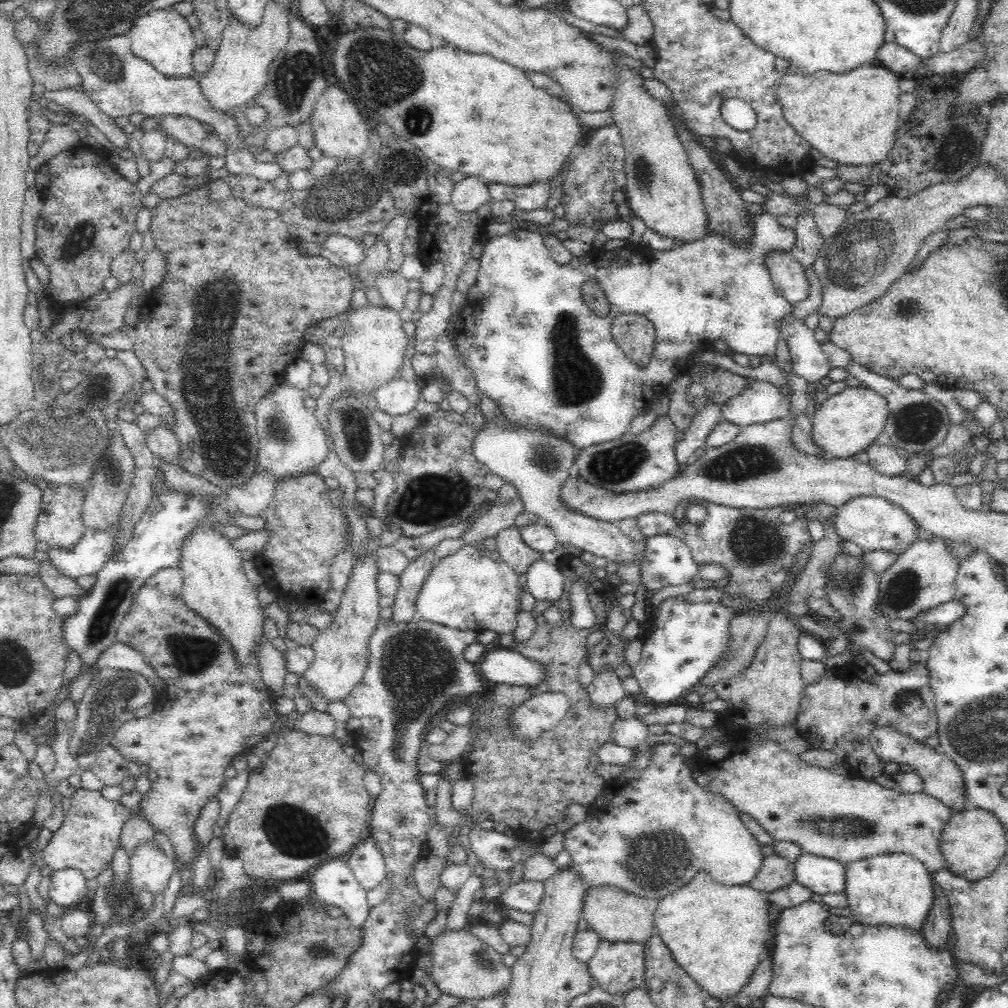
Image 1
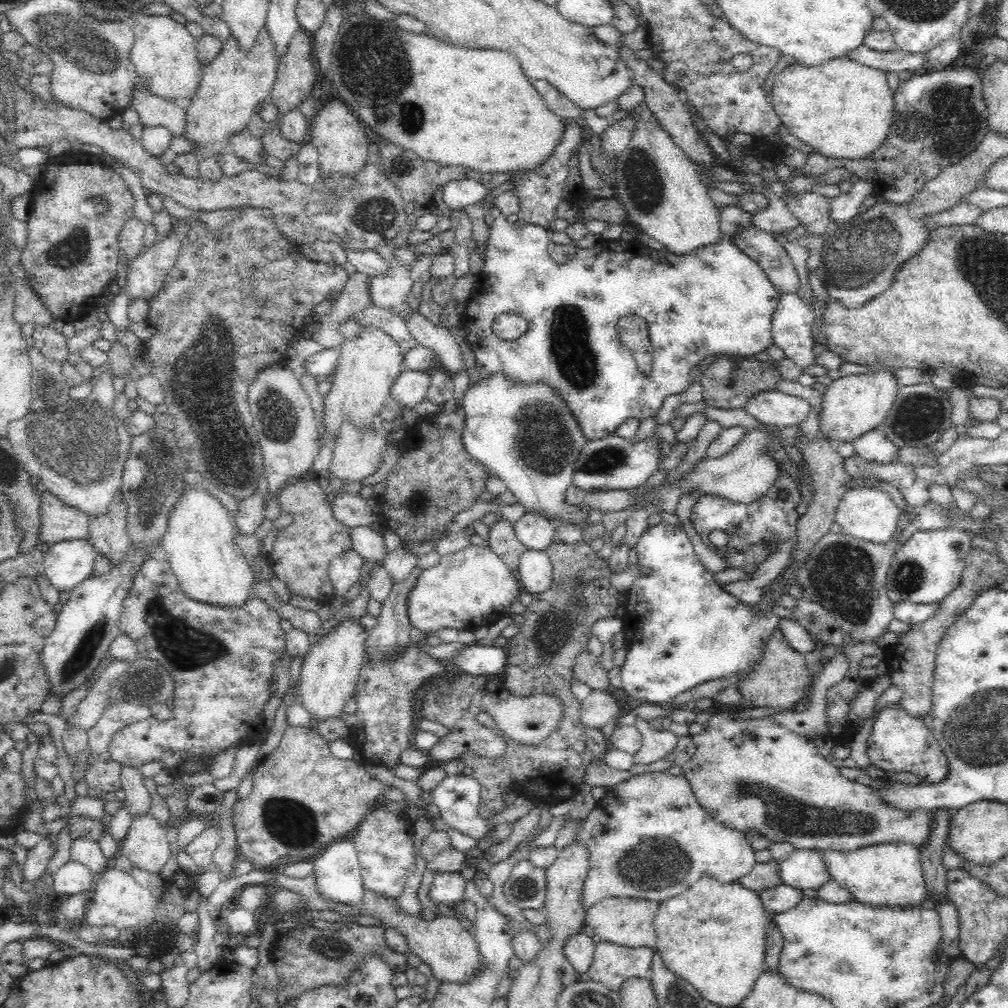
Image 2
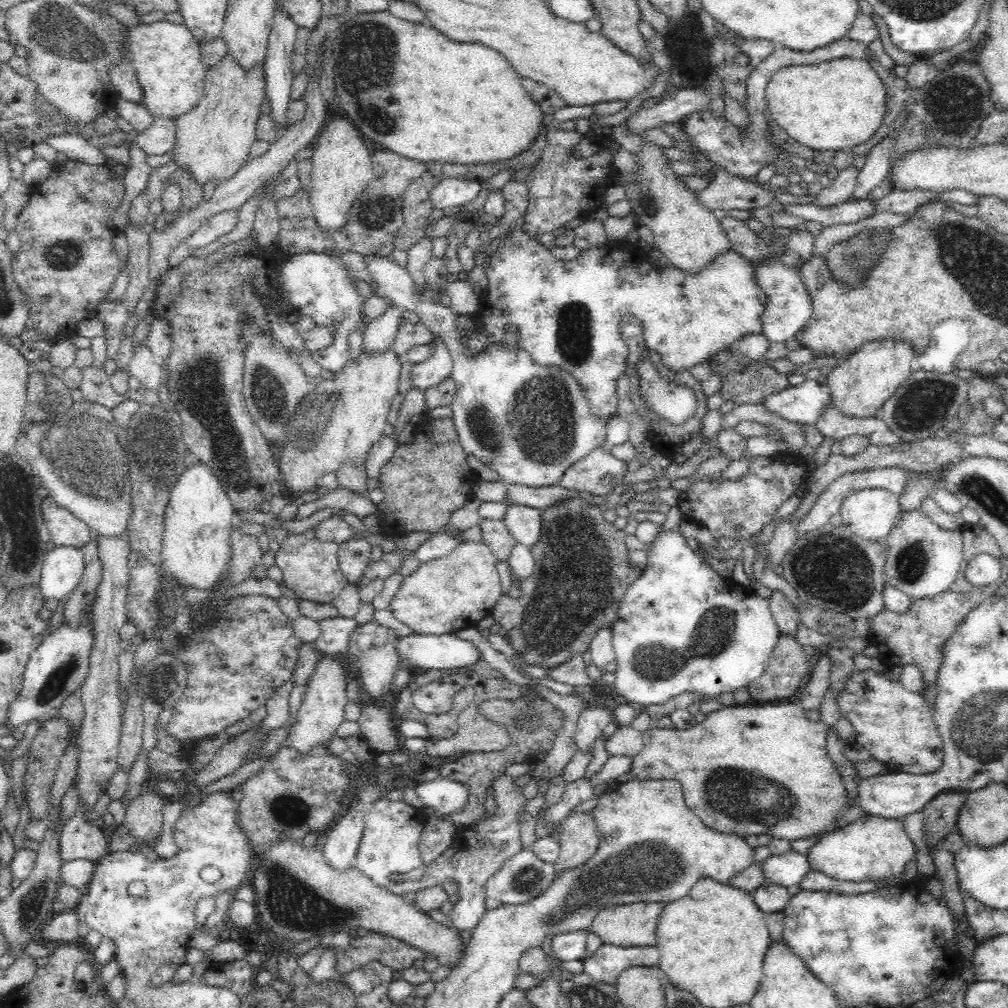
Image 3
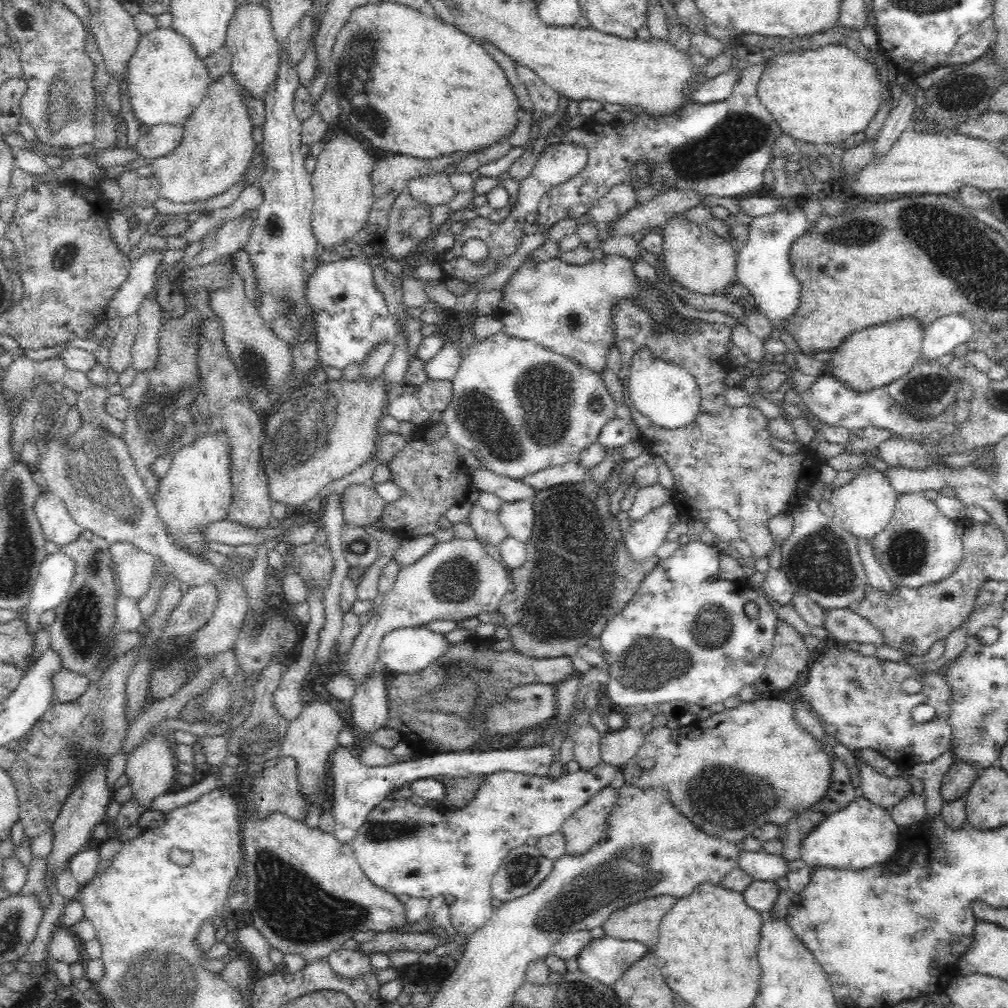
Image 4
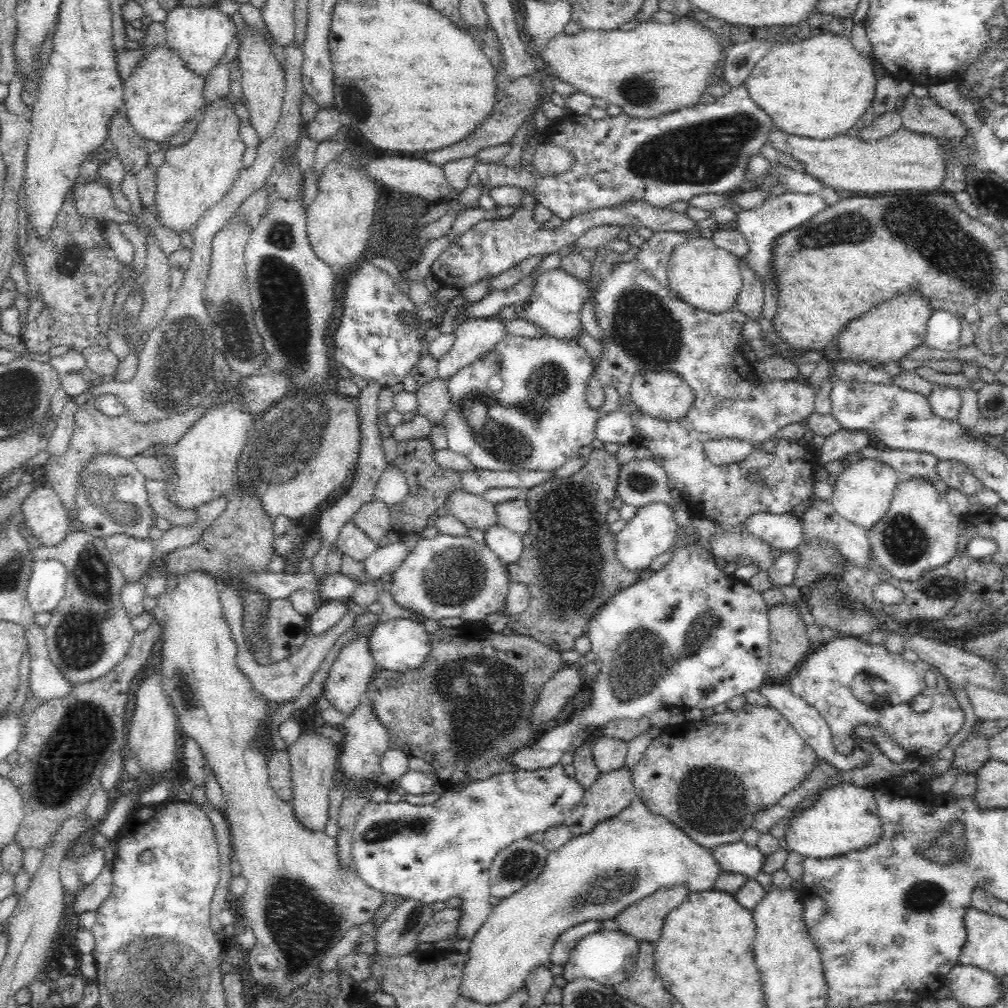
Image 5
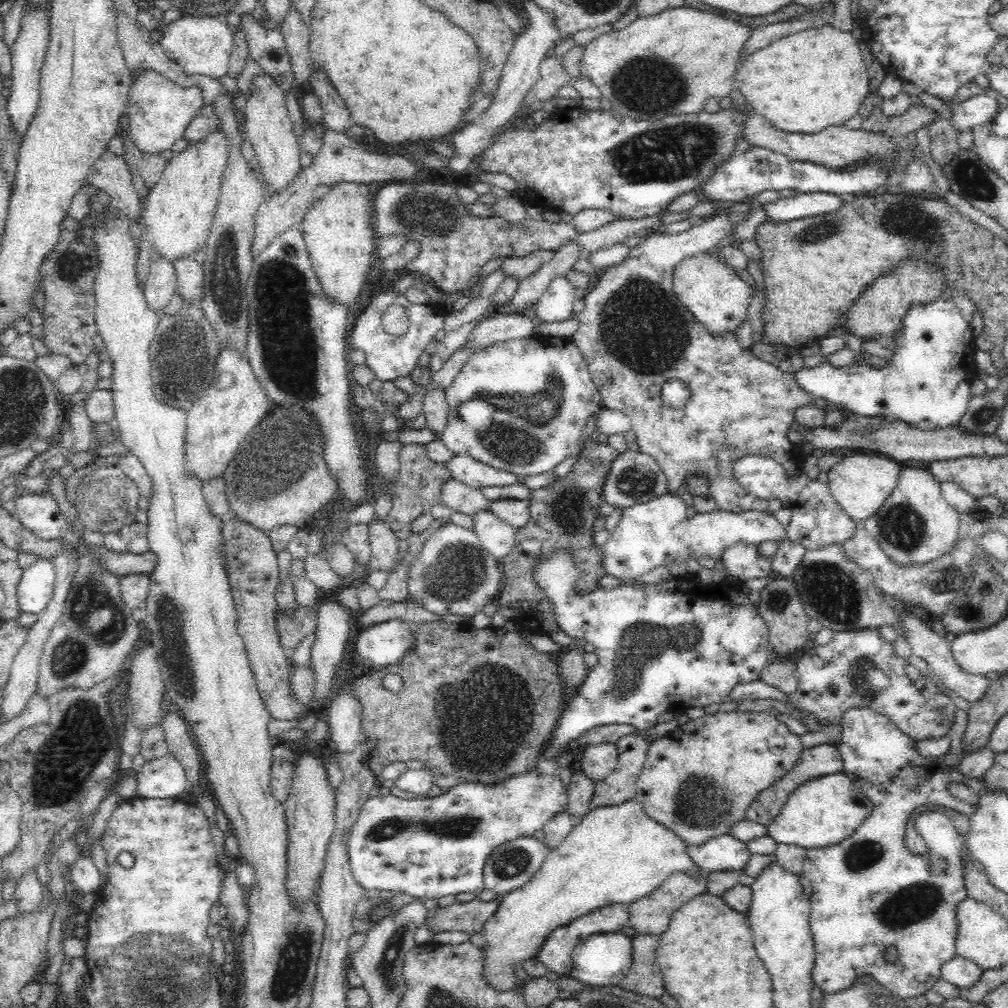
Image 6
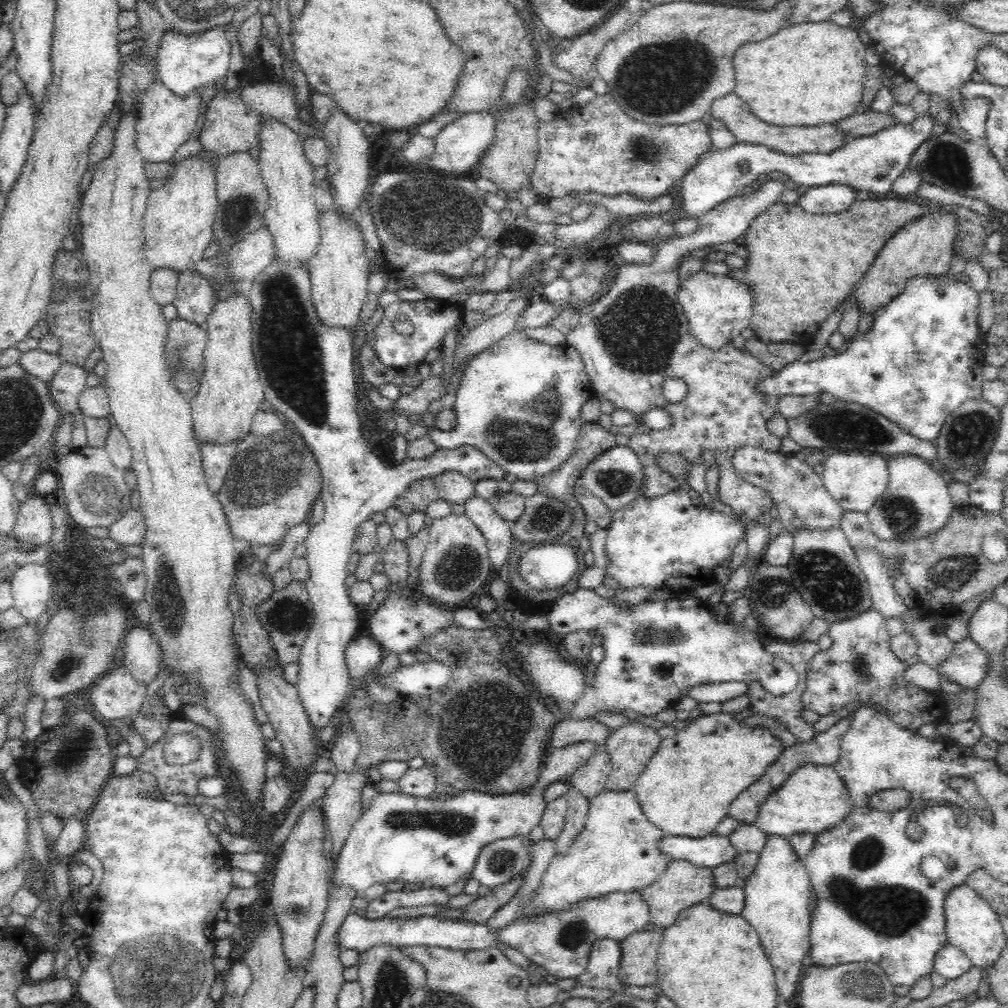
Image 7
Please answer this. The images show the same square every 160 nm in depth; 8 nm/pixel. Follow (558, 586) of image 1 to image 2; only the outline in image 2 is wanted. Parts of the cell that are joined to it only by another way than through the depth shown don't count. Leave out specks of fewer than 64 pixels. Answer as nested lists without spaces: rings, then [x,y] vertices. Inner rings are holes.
[[[526,549],[522,552],[516,577],[523,591],[536,594],[546,590],[552,583],[552,566],[546,551]]]

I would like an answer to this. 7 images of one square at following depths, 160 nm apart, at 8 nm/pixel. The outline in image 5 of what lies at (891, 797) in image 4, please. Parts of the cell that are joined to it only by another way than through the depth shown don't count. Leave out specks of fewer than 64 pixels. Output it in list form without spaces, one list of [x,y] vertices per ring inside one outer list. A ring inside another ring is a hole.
[[[766,681],[763,685],[760,685],[759,688],[756,688],[756,690],[765,696],[770,705],[784,716],[784,718],[796,729],[796,732],[806,741],[806,744],[809,744],[814,749],[814,752],[819,758],[823,758],[826,762],[833,764],[840,770],[852,770],[852,768],[864,768],[864,766],[868,766],[870,756],[868,756],[868,751],[862,751],[860,745],[855,745],[854,754],[843,755],[840,753],[833,743],[831,730],[829,729],[825,718],[816,711],[816,708],[813,708],[810,704],[807,704],[804,699],[796,696],[788,688],[786,683],[780,684],[778,682]]]

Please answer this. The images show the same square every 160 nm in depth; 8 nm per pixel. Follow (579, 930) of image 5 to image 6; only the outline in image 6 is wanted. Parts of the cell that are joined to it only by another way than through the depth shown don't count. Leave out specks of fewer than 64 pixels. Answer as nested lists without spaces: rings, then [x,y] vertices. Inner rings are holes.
[[[622,903],[605,905],[600,909],[593,910],[588,915],[580,916],[577,920],[572,920],[569,924],[555,928],[551,936],[548,936],[548,939],[540,946],[539,952],[534,958],[547,967],[548,971],[556,973],[558,976],[568,977],[570,972],[574,970],[574,964],[571,961],[572,952],[574,952],[574,948],[580,942],[584,942],[588,936],[595,935],[596,933],[610,934],[621,932],[621,928],[627,926],[628,920],[630,920],[628,905]]]

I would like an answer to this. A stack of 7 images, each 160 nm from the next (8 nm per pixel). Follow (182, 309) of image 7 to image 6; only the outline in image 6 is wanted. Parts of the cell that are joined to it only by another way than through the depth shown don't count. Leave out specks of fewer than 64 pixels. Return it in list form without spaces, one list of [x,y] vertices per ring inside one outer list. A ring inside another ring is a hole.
[[[180,257],[173,261],[177,274],[176,293],[184,304],[200,303],[203,295],[203,266],[196,257]]]

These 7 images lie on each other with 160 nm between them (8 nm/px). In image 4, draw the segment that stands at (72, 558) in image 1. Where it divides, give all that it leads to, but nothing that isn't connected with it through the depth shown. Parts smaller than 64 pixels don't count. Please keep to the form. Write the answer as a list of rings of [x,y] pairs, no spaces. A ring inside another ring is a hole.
[[[58,551],[47,554],[41,563],[39,576],[30,592],[26,610],[28,635],[35,638],[41,629],[39,618],[46,610],[55,609],[68,594],[75,574],[74,562],[68,555]]]

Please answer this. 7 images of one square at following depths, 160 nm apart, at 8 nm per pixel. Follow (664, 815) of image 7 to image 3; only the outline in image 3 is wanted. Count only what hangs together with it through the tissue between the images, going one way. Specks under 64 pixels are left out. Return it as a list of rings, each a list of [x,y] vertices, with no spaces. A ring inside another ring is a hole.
[[[750,702],[752,706],[730,706],[730,708],[722,708],[722,710],[707,710],[707,716],[702,722],[696,723],[687,729],[676,728],[652,728],[644,731],[642,734],[631,725],[618,727],[613,734],[608,736],[605,742],[605,749],[608,755],[628,755],[632,758],[630,770],[628,773],[632,775],[632,779],[644,780],[676,780],[682,787],[682,797],[684,797],[684,804],[686,807],[692,809],[700,817],[700,821],[706,827],[712,830],[724,833],[727,835],[738,835],[747,837],[750,834],[770,834],[773,838],[785,838],[786,840],[796,840],[796,838],[806,838],[806,836],[814,836],[814,834],[824,834],[830,830],[836,830],[852,820],[858,820],[864,811],[860,808],[859,804],[854,803],[848,805],[846,799],[846,789],[842,784],[840,774],[834,766],[833,760],[827,751],[827,724],[821,720],[814,722],[806,717],[805,710],[798,704],[792,703],[756,703]]]

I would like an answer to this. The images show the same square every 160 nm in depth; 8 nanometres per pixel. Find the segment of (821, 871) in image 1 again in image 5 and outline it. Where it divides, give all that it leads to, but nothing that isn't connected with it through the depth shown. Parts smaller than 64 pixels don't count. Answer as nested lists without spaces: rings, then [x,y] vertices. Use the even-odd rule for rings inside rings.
[[[742,840],[718,844],[710,851],[722,870],[746,875],[749,878],[758,874],[764,864],[765,854],[760,852],[756,845],[746,844]]]

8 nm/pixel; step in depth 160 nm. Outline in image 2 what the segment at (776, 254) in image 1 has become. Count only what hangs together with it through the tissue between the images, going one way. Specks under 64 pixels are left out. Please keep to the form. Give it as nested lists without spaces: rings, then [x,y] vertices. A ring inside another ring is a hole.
[[[753,225],[730,237],[740,252],[756,261],[770,282],[784,292],[797,292],[800,278],[786,250],[768,232]]]

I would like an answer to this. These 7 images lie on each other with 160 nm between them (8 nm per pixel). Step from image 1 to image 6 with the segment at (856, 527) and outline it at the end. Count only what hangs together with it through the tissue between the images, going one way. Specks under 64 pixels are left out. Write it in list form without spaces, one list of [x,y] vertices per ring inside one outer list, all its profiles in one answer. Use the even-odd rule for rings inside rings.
[[[882,455],[840,457],[839,462],[828,472],[828,487],[836,503],[852,520],[865,521],[868,517],[876,515],[880,506],[897,486],[900,470],[899,462],[883,457]]]

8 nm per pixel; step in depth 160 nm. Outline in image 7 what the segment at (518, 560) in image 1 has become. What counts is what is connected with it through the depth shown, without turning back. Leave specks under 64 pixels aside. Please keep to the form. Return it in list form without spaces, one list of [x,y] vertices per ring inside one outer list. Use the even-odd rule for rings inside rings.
[[[456,470],[434,476],[439,499],[452,504],[465,504],[475,494],[475,483]]]

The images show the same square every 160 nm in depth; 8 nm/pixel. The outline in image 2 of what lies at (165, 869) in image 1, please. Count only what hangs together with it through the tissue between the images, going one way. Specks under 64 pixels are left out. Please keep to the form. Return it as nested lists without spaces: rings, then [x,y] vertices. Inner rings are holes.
[[[152,813],[132,817],[126,838],[119,845],[130,862],[148,872],[158,872],[170,858],[167,829]]]

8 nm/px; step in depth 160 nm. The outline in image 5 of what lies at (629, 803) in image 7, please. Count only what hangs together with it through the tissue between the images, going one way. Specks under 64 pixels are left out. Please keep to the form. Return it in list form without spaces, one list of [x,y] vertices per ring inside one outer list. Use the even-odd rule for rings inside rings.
[[[636,797],[627,807],[624,807],[622,812],[618,812],[614,814],[614,816],[606,818],[606,820],[596,822],[596,826],[594,826],[594,828],[586,835],[578,837],[574,834],[564,846],[560,846],[558,850],[549,851],[546,858],[546,864],[544,864],[544,870],[542,870],[532,882],[525,884],[520,890],[514,892],[514,894],[502,898],[500,903],[492,908],[491,916],[488,916],[484,925],[480,926],[480,929],[476,932],[476,935],[473,937],[472,943],[470,944],[468,961],[466,961],[465,964],[466,968],[464,968],[464,976],[462,976],[463,980],[460,991],[462,991],[462,995],[467,996],[472,1000],[483,1002],[484,1004],[496,1004],[496,1002],[502,1002],[502,1000],[506,1000],[506,998],[517,994],[520,989],[524,987],[526,978],[538,968],[538,966],[544,965],[544,963],[549,960],[553,945],[556,943],[558,936],[560,936],[562,932],[565,932],[567,928],[586,923],[587,921],[606,921],[613,917],[615,918],[630,904],[634,904],[637,900],[650,896],[652,893],[656,892],[656,890],[659,890],[659,888],[672,888],[672,886],[676,886],[676,884],[685,884],[690,893],[710,890],[712,889],[714,880],[716,880],[716,877],[721,871],[722,869],[720,868],[720,865],[716,863],[716,859],[714,859],[714,855],[712,855],[710,849],[694,843],[684,831],[681,831],[676,825],[670,823],[664,816],[652,814],[642,800]]]

